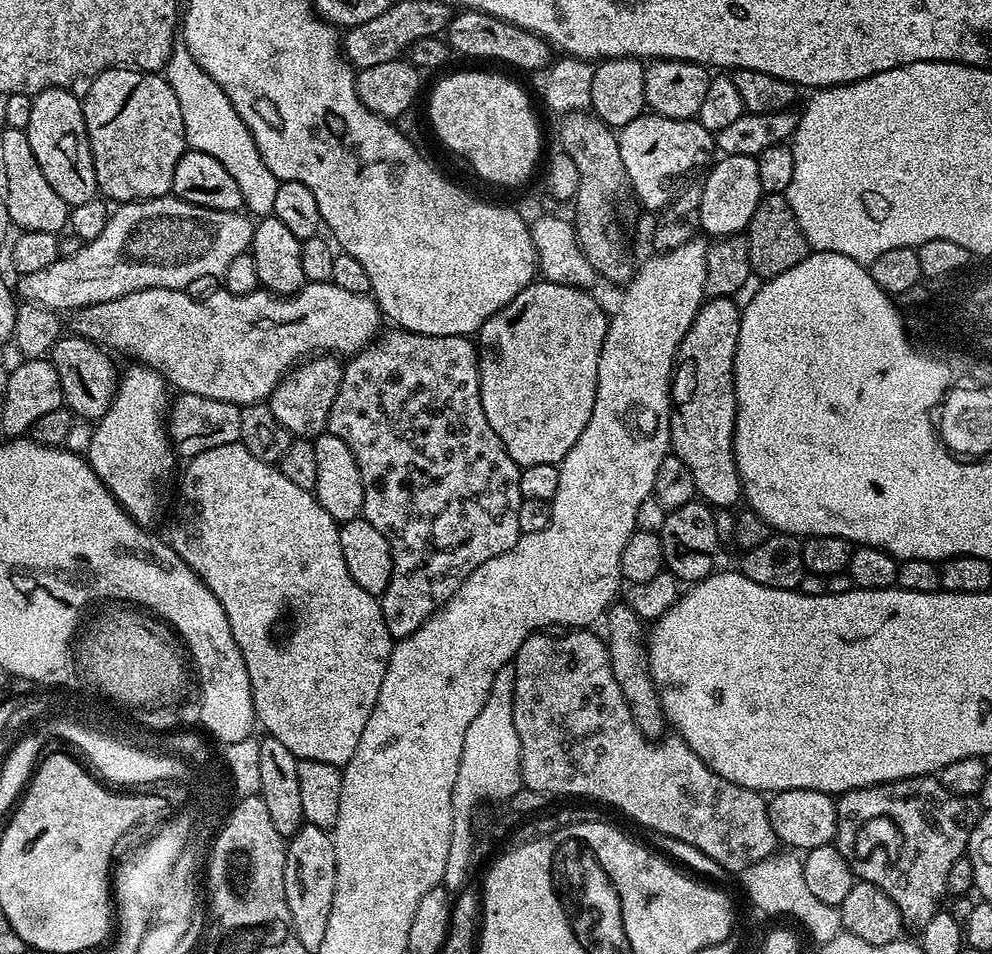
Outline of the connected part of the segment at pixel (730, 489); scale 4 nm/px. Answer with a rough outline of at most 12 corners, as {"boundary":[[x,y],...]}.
{"boundary":[[700,305],[672,374],[671,451],[701,501],[741,503],[732,435],[740,329]]}

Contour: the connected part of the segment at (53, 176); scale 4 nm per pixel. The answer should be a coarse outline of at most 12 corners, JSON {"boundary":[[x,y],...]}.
{"boundary":[[32,97],[30,150],[69,206],[97,199],[81,97]]}

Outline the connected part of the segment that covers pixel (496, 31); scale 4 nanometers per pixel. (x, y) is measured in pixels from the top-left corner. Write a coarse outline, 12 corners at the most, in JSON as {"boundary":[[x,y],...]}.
{"boundary":[[457,11],[453,53],[524,72],[554,60],[547,40],[485,12]]}

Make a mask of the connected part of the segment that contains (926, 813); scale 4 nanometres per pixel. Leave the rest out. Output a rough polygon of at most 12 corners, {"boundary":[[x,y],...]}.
{"boundary":[[932,774],[836,800],[837,850],[919,930],[967,853]]}

